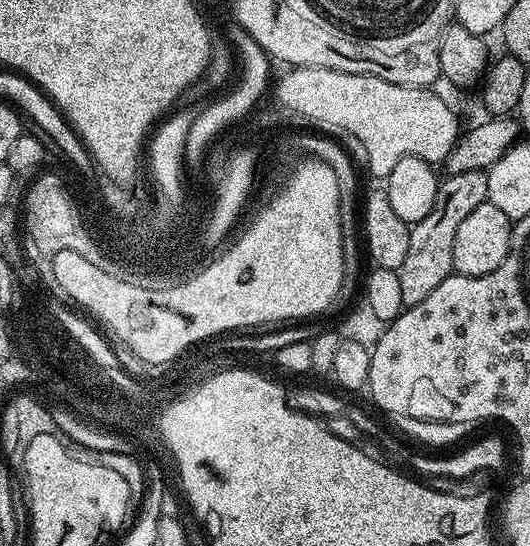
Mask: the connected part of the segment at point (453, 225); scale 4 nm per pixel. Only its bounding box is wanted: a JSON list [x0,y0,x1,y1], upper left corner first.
[398,172,488,306]

